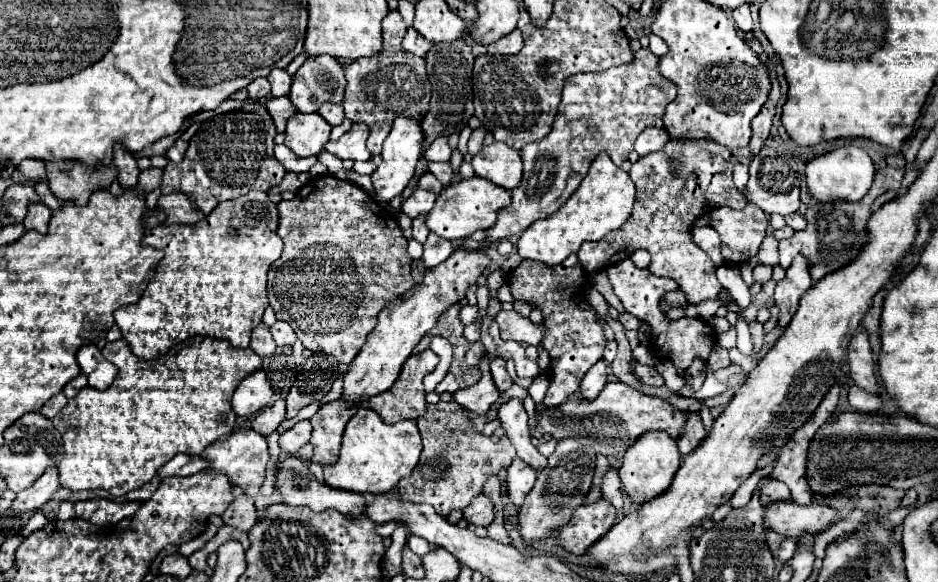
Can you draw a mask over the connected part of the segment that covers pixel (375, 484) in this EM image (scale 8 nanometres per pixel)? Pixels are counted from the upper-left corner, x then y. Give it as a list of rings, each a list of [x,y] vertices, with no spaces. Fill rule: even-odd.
[[[359,408],[347,422],[341,454],[333,466],[325,466],[325,482],[331,488],[359,492],[359,494],[385,494],[391,492],[401,478],[407,478],[421,454],[421,436],[415,420],[401,420],[397,424],[383,424],[371,408]]]

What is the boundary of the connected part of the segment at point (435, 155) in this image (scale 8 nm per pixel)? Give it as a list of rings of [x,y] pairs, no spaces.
[[[445,136],[437,138],[437,140],[427,148],[425,158],[427,158],[429,162],[449,162],[449,158],[451,158],[451,148],[449,148],[449,144],[447,144],[447,138],[445,138]]]

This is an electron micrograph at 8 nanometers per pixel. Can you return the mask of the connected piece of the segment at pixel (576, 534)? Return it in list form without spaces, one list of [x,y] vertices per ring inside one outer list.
[[[601,498],[595,504],[579,506],[577,510],[573,510],[571,520],[557,532],[555,538],[567,552],[583,556],[587,554],[589,546],[593,546],[593,542],[597,542],[611,530],[615,520],[617,510]]]

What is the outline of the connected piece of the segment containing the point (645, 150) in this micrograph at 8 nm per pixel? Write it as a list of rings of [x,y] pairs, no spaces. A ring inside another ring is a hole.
[[[645,128],[645,132],[639,134],[635,140],[635,152],[639,156],[645,156],[655,150],[663,150],[663,146],[669,142],[669,134],[665,128]]]

